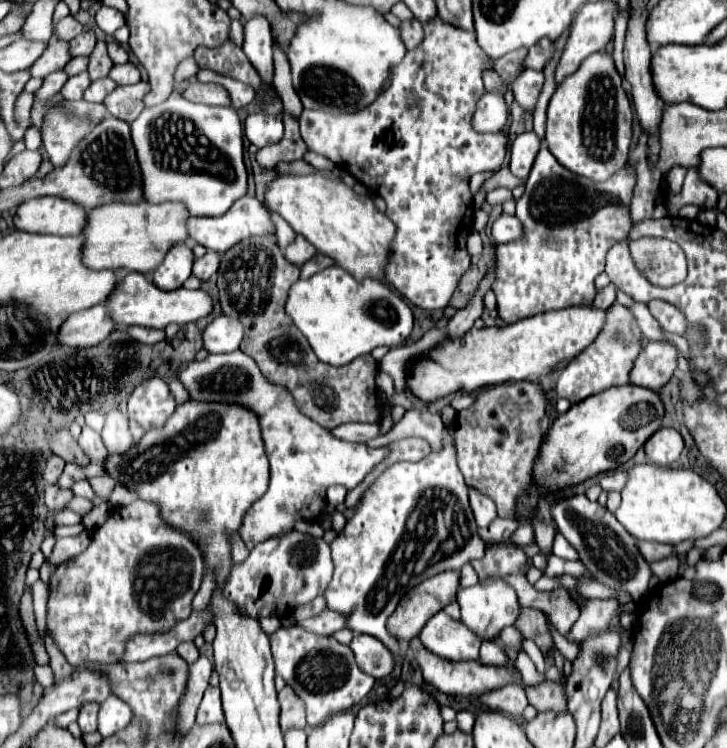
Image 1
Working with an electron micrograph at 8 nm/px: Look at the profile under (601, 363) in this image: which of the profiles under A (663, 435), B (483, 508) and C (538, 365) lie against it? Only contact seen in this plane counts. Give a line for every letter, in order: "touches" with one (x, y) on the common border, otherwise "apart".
A: apart
B: apart
C: touches (590, 343)

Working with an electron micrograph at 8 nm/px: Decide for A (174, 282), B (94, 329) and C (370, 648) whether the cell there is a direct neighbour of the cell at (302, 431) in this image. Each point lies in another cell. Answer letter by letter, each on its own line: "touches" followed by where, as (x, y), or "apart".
A: apart
B: apart
C: apart

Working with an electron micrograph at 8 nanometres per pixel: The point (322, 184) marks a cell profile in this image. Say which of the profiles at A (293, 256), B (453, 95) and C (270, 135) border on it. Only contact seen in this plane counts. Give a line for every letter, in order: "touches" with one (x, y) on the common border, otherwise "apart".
A: touches (308, 241)
B: touches (389, 243)
C: apart

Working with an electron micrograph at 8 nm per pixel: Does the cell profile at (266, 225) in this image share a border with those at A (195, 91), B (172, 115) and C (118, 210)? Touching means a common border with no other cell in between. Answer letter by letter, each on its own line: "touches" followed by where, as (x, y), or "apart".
A: apart
B: touches (222, 213)
C: touches (187, 228)

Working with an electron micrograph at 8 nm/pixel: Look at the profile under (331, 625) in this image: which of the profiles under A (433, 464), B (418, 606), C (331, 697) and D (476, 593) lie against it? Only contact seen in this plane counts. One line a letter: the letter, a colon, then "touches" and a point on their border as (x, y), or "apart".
A: touches (339, 613)
B: apart
C: touches (311, 632)
D: apart

